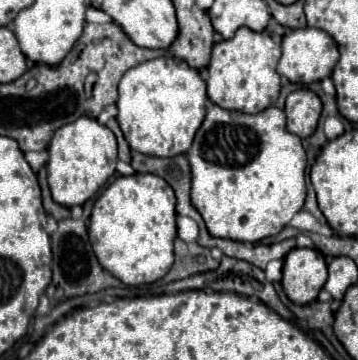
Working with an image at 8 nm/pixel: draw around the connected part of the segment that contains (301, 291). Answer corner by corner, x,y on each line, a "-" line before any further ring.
293,249
283,265
283,289
295,305
309,305
317,299
327,279
325,257
317,249

